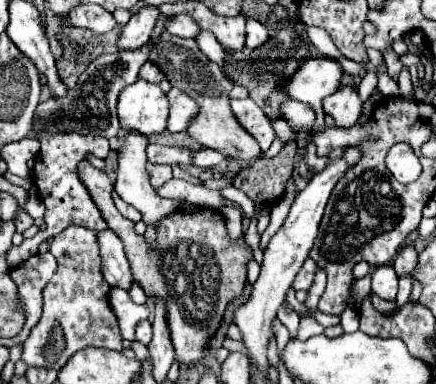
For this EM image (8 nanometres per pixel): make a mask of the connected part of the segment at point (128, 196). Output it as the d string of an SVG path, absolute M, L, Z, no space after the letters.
M132 129L124 131L124 141L122 141L120 149L118 149L118 171L116 171L116 185L114 185L114 189L118 191L118 195L126 203L134 205L142 213L142 219L148 223L148 229L146 229L144 237L148 239L148 243L152 243L156 239L154 223L158 219L170 215L174 209L178 209L184 203L184 199L162 199L162 197L156 195L156 191L152 189L152 185L148 181L148 173L144 169L146 167L146 145L148 145L148 139L142 133L132 131Z

